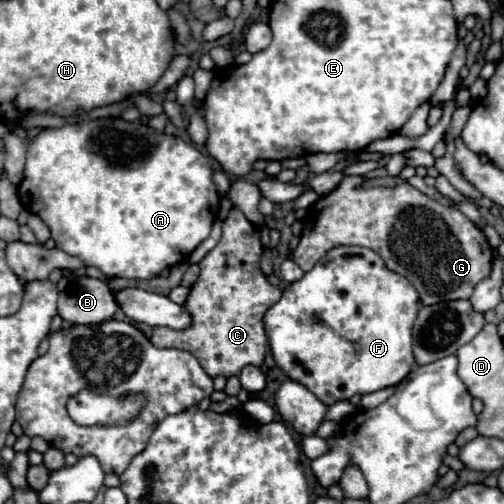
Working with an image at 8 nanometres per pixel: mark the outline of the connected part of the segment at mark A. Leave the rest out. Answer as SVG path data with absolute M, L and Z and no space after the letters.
M97 118L97 120L83 120L77 124L63 124L59 128L43 128L37 136L33 136L27 146L23 180L17 186L17 192L19 192L23 206L31 214L37 214L49 226L51 238L55 240L57 248L61 248L63 252L67 252L71 256L77 256L85 266L97 266L107 278L121 276L121 278L143 278L145 280L145 278L159 276L165 268L185 262L189 258L189 254L199 246L199 242L203 242L209 236L211 224L219 210L219 198L221 198L213 184L211 172L213 170L211 170L209 158L203 156L193 144L189 144L177 136L157 132L141 122L127 122L123 118Z

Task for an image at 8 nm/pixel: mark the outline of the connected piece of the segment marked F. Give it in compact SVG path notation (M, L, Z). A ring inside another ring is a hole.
M337 246L329 250L305 276L289 284L279 302L265 312L265 332L275 364L295 382L311 390L323 404L349 400L355 394L377 392L399 384L415 366L411 350L411 326L419 312L417 290L399 274L387 270L373 250L361 246Z

